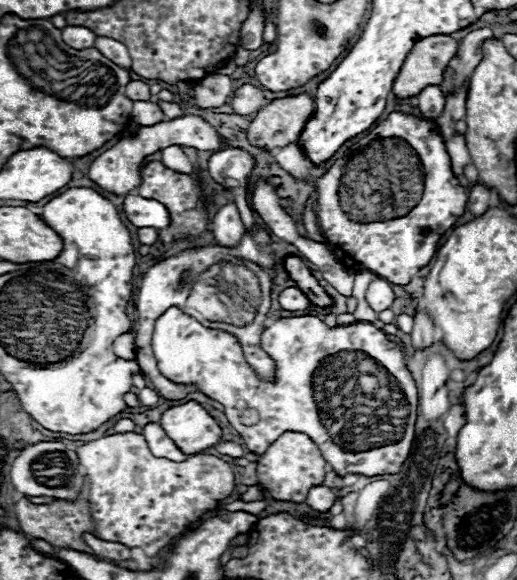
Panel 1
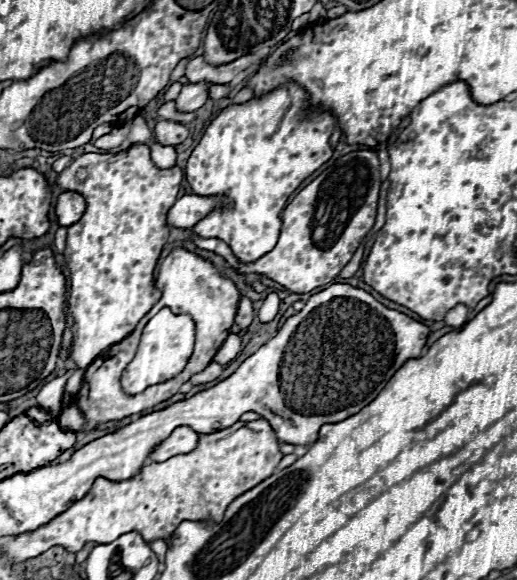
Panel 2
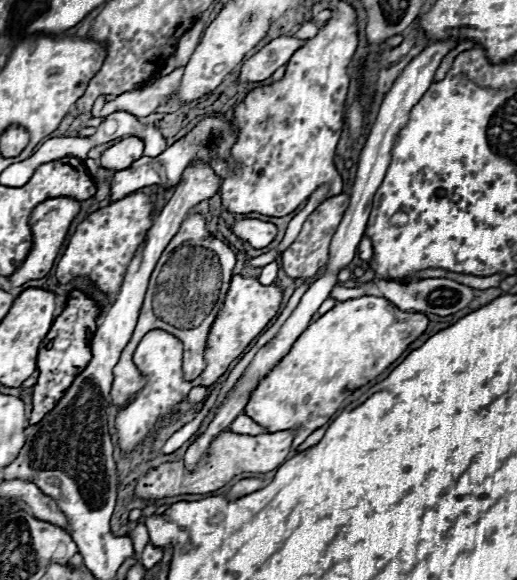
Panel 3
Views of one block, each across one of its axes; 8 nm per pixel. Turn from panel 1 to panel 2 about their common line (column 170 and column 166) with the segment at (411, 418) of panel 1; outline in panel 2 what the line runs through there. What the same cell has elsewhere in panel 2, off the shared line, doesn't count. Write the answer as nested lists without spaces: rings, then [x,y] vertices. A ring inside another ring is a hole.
[[[162,308],[146,326],[140,338],[138,352],[134,360],[122,374],[122,388],[126,394],[138,394],[152,384],[160,384],[164,380],[172,380],[178,376],[186,364],[188,356],[192,356],[192,348],[196,342],[196,326],[188,314],[174,314],[168,308]]]

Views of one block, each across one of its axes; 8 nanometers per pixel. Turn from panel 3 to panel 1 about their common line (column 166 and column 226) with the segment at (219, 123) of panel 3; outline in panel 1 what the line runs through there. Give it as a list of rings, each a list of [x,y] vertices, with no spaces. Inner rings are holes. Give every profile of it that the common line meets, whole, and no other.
[[[234,146],[214,152],[208,160],[210,176],[234,194],[234,200],[238,204],[238,210],[246,228],[250,228],[256,220],[254,210],[250,208],[250,202],[248,202],[248,180],[250,180],[248,176],[252,174],[254,164],[256,160],[252,158],[252,154]]]

